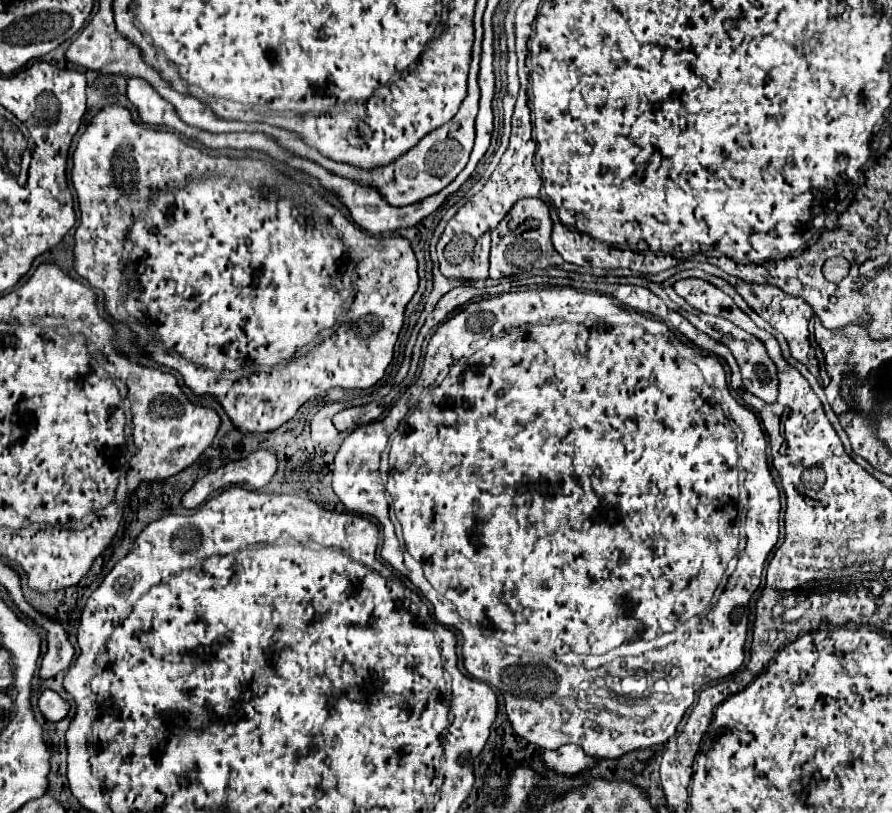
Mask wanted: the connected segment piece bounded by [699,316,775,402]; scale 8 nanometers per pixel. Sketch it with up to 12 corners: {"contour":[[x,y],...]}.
{"contour":[[723,318],[699,328],[735,354],[743,388],[775,400],[775,364],[765,346]]}

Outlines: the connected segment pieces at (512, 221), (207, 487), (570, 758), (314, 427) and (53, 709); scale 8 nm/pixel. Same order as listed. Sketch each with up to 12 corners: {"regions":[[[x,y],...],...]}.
{"regions":[[[521,198],[491,230],[489,278],[563,266],[549,206]],[[264,449],[197,480],[181,506],[197,508],[225,486],[259,490],[277,458]],[[579,746],[543,750],[543,762],[557,774],[595,766]],[[341,402],[323,404],[311,420],[311,440],[327,444],[337,438],[333,416]],[[53,690],[39,696],[45,720],[59,722],[69,704]]]}

